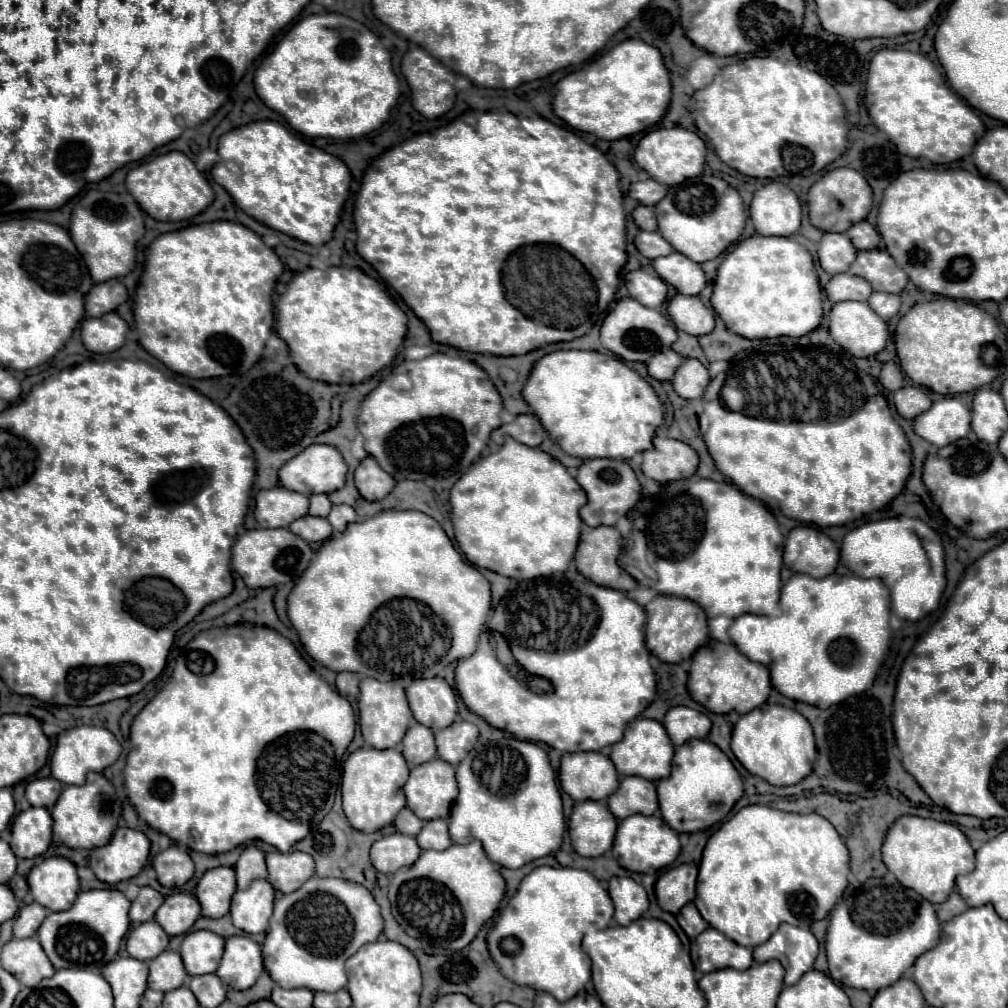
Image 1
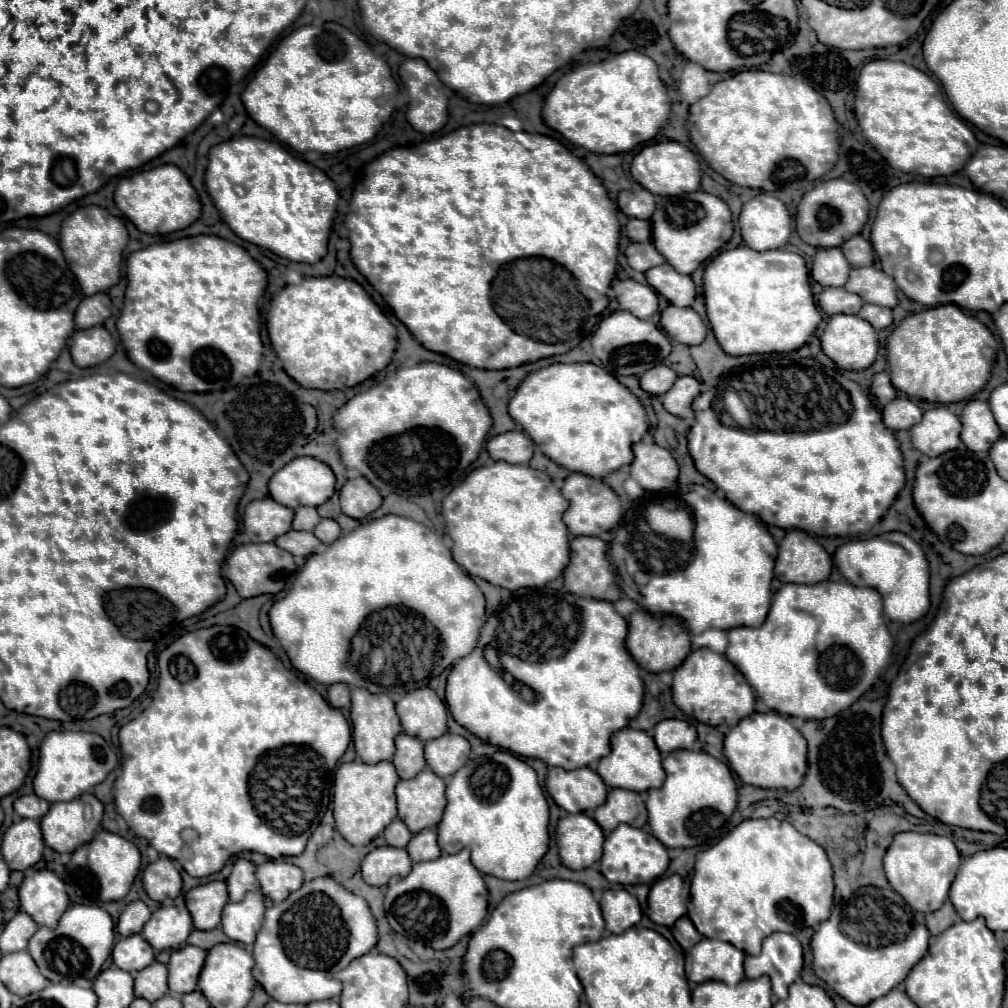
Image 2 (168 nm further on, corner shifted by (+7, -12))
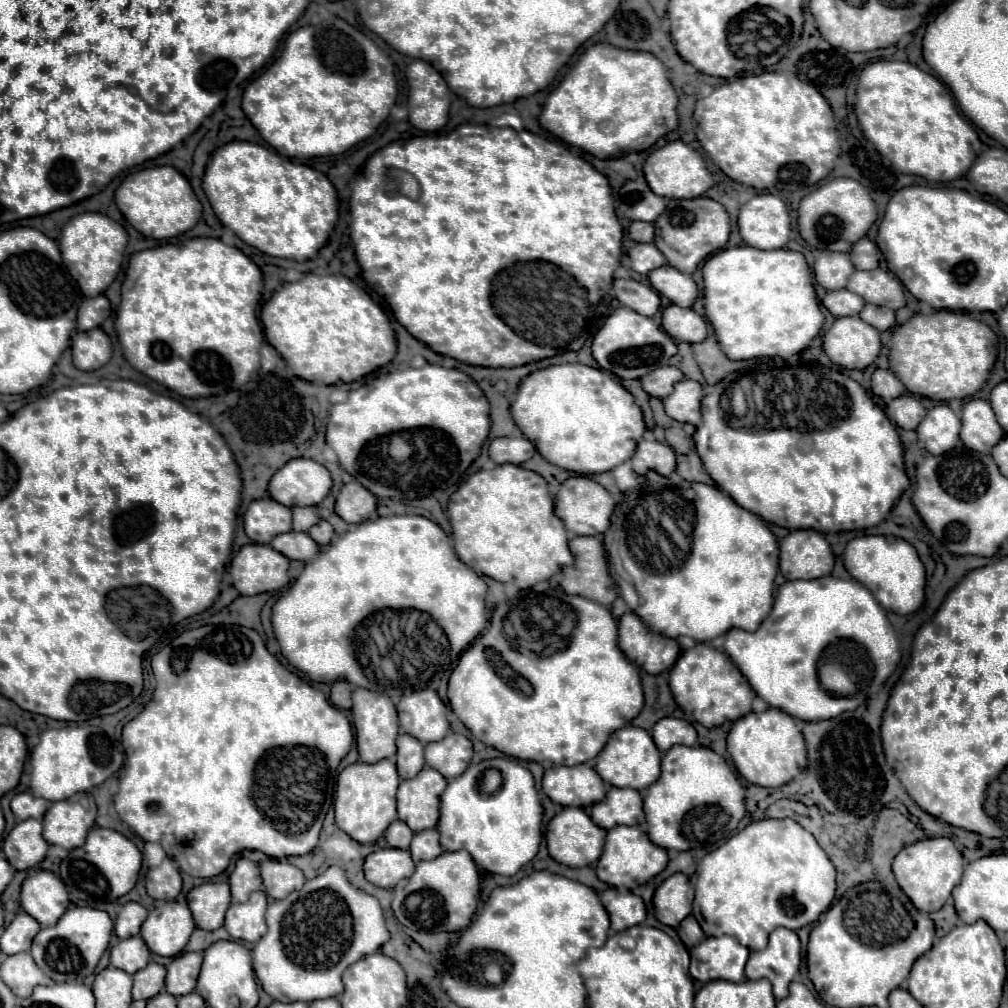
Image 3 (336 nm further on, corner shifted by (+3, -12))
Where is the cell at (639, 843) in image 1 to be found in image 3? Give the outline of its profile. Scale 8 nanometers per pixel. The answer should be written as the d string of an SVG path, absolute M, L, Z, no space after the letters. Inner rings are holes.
M614 827L608 831L606 841L604 841L604 851L596 863L596 875L600 881L614 885L614 887L624 887L624 889L634 889L652 877L656 877L668 863L666 849L650 843L646 831L640 827Z

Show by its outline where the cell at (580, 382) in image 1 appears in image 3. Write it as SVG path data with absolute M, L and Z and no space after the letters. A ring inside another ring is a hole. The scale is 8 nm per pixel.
M580 363L552 365L530 373L520 383L510 413L544 459L580 475L604 473L628 461L646 431L642 411L622 383L608 371Z

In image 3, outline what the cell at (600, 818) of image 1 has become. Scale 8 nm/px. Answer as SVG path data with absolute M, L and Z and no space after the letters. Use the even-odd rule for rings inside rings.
M564 807L558 815L550 819L546 827L546 843L548 843L550 857L570 867L586 867L598 861L604 847L604 837L606 837L606 831L602 831L602 827L592 823L588 813L578 807Z

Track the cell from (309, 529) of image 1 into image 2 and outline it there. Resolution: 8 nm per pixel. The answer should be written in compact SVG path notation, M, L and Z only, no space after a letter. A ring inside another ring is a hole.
M294 529L280 535L276 543L278 547L282 547L284 551L290 551L296 557L306 557L322 547L320 539L312 531L294 531Z

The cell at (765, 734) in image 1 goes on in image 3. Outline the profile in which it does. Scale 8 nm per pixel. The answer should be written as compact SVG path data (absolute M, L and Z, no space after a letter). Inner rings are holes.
M778 709L750 713L734 721L728 733L728 753L738 773L760 787L782 787L806 767L806 745L794 719Z

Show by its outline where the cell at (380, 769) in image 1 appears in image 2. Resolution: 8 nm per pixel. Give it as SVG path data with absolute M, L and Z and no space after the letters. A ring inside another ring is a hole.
M356 759L340 765L334 779L334 819L338 833L348 843L368 845L392 823L392 819L396 817L394 787L398 781L398 773L394 771L394 765L390 761L368 765Z

